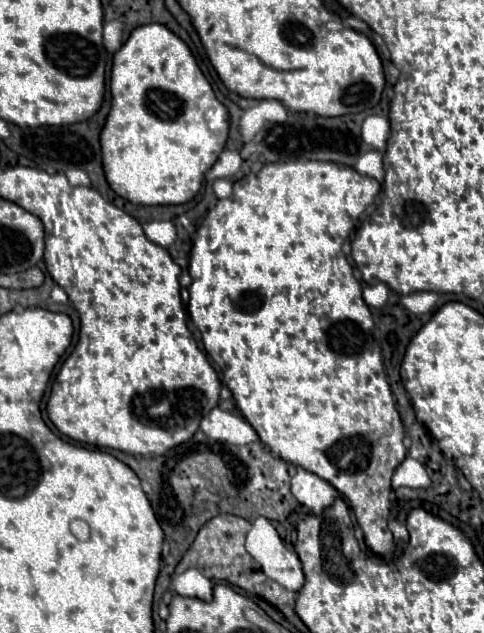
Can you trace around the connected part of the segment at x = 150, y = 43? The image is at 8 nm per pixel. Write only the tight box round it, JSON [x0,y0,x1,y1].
[100,24,228,204]

